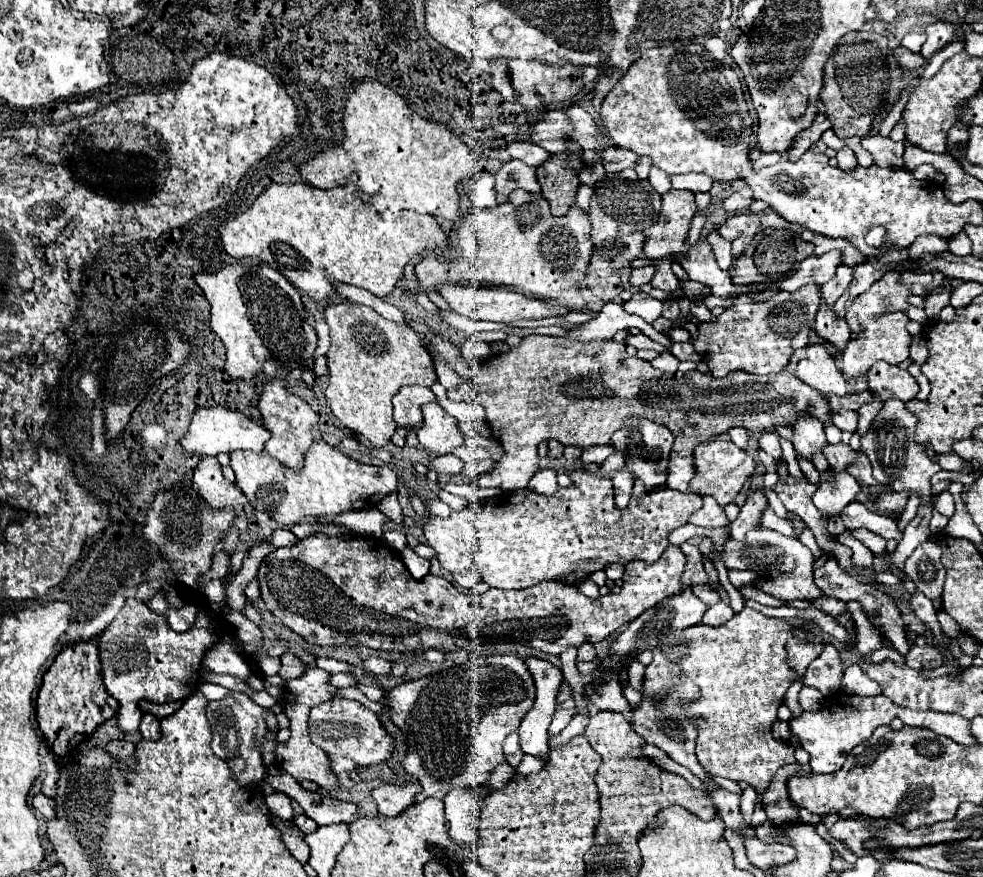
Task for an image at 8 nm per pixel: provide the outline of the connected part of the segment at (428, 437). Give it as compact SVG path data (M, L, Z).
M438 402L426 404L422 408L422 414L424 424L416 434L420 446L426 450L430 458L446 456L464 444L464 434L458 428L458 420L448 416Z

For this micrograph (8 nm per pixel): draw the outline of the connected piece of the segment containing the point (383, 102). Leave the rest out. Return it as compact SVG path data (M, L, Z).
M366 78L362 84L356 84L354 90L350 92L344 108L344 130L346 138L340 146L328 148L326 152L314 156L308 164L300 166L300 174L308 184L326 190L354 184L372 204L372 210L380 214L414 210L420 214L432 214L436 218L444 218L450 224L460 222L460 196L456 186L462 180L460 176L468 174L468 162L466 160L460 162L458 158L474 158L474 156L470 156L472 150L458 136L454 136L442 124L424 120L398 94L394 94L394 90L370 78Z

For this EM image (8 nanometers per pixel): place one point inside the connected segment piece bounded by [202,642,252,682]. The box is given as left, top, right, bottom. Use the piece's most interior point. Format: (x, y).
(223, 659)

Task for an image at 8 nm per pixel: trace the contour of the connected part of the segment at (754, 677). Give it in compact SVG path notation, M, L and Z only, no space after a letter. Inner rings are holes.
M744 608L734 618L722 626L696 624L686 630L674 630L664 634L654 648L654 660L646 668L642 694L654 702L664 702L668 692L682 682L694 682L700 688L700 698L694 702L682 702L682 714L696 724L698 730L698 762L712 776L730 778L734 782L748 782L758 792L762 792L776 770L784 764L796 764L794 746L784 740L776 740L772 734L772 724L778 720L778 704L782 704L786 690L794 682L802 682L802 676L788 666L786 642L790 638L810 640L812 634L804 628L794 628L788 620L770 618L754 608Z

